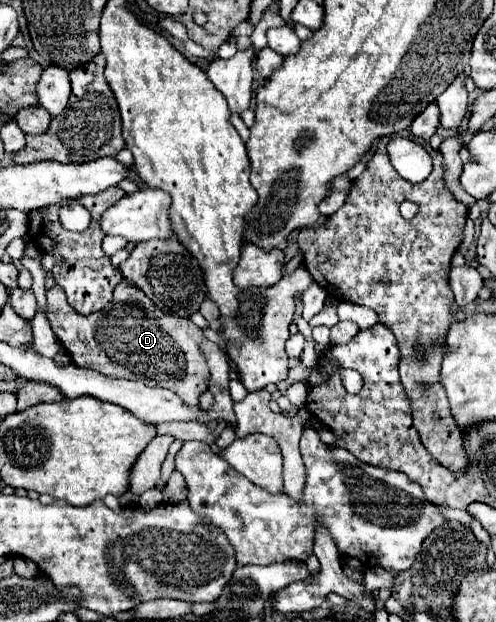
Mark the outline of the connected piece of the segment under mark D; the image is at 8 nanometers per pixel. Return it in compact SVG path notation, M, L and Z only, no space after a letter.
M119 283L107 309L79 315L69 307L63 289L53 285L47 289L47 317L71 361L79 367L91 367L111 377L135 379L153 387L171 389L189 407L197 407L199 397L207 391L209 369L199 351L203 331L187 317L161 311L139 287Z

